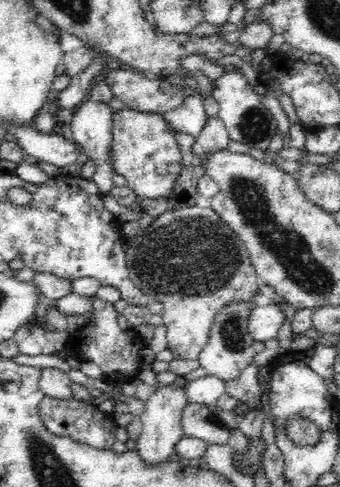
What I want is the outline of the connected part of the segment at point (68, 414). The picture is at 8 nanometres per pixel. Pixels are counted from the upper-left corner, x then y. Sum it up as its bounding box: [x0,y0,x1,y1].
[38,395,118,450]

